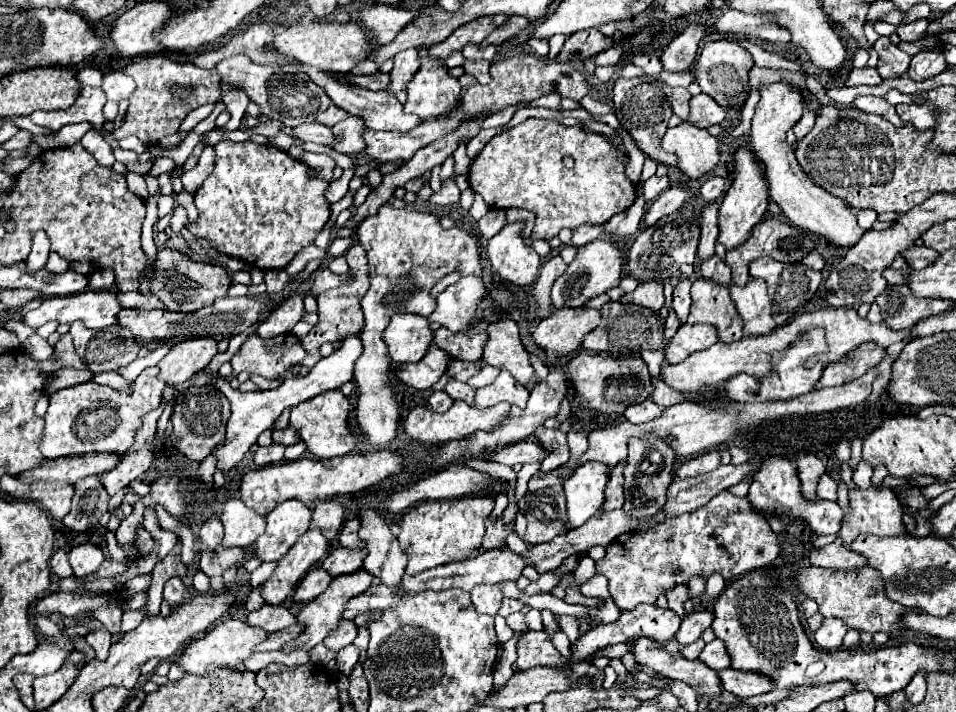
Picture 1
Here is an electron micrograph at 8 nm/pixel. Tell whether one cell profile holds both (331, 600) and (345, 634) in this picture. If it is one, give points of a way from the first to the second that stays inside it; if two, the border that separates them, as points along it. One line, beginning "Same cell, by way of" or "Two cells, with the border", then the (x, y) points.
Two cells, with the border (323, 643), (323, 640), (326, 640), (327, 636), (329, 636), (331, 632), (334, 632), (344, 619)

